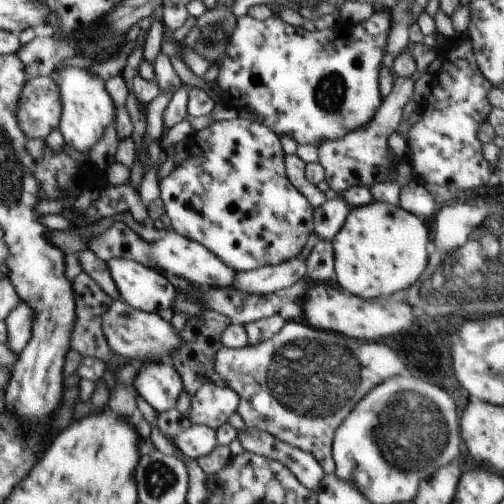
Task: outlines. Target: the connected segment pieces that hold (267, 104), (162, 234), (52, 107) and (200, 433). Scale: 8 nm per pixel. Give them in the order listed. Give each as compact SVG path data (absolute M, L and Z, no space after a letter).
M380 10L361 24L336 22L332 28L308 32L303 27L292 27L273 14L264 20L257 20L245 13L236 18L228 45L215 62L218 68L215 83L219 99L223 105L229 106L233 88L235 110L249 110L255 121L270 131L276 131L278 135L289 136L297 145L318 147L325 141L361 129L373 120L382 104L383 98L377 88L377 74L385 52L385 40L388 40L389 17L387 10Z
M158 224L155 229L139 229L141 238L148 242L150 249L147 254L160 268L164 275L171 275L186 280L197 287L229 287L235 278L234 272L226 263L221 262L216 255L201 243L185 238L173 230L164 230Z
M35 77L24 82L16 118L20 129L29 138L44 139L59 130L62 98L57 82L50 77Z
M190 425L179 430L171 443L185 456L196 459L211 453L216 445L216 433L205 425Z

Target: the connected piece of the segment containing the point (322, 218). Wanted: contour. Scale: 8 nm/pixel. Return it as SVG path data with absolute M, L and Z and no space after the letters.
M338 195L336 199L326 200L317 207L315 214L315 236L319 241L330 243L343 226L351 206Z

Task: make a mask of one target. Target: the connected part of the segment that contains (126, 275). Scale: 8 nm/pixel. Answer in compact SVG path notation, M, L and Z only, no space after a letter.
M113 257L106 262L119 298L136 309L155 313L170 308L177 288L161 273L133 259Z

